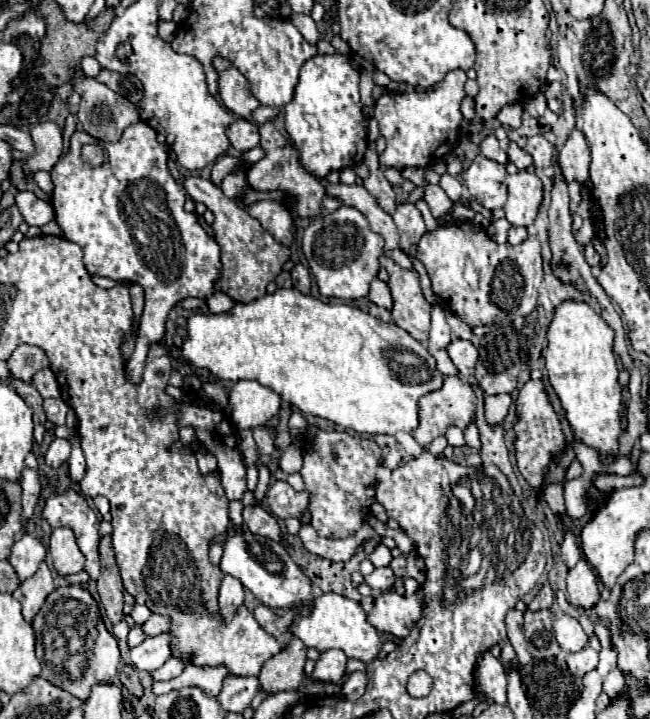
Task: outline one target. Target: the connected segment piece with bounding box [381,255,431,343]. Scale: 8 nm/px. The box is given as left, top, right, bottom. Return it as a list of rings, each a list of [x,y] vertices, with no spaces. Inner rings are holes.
[[[381,257],[383,267],[389,273],[389,289],[393,295],[393,321],[409,331],[421,343],[427,341],[431,323],[431,305],[425,301],[419,285],[419,273],[415,269],[403,269],[393,259]]]

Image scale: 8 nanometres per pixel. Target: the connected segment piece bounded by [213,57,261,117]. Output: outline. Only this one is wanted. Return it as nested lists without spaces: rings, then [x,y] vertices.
[[[215,57],[213,67],[219,73],[219,97],[223,105],[241,117],[249,117],[253,109],[257,109],[261,103],[253,97],[251,85],[243,77],[243,73],[233,67],[225,57]]]

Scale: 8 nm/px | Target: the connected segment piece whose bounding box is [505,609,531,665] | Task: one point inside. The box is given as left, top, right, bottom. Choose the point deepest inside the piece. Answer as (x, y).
(514, 620)

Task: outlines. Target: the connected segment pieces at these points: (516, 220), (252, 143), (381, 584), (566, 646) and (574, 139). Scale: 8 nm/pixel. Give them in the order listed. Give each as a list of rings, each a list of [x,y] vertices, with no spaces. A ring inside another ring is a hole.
[[[519,171],[515,175],[507,175],[505,185],[509,191],[507,203],[503,207],[507,221],[511,225],[531,225],[535,221],[543,197],[541,179],[535,173]]]
[[[239,119],[233,125],[229,125],[227,137],[229,137],[231,145],[239,153],[245,153],[245,151],[249,151],[249,149],[259,145],[259,127],[255,123],[251,123],[251,121]]]
[[[379,567],[375,569],[371,575],[365,577],[365,583],[375,591],[375,593],[381,593],[381,591],[389,591],[393,589],[393,583],[395,583],[395,573],[391,571],[391,567]]]
[[[561,615],[553,623],[553,631],[555,631],[557,643],[567,653],[575,653],[575,651],[579,651],[579,649],[583,649],[587,645],[587,635],[585,635],[583,627],[571,615]]]
[[[573,129],[565,145],[559,149],[559,165],[567,183],[579,181],[585,183],[589,177],[589,147],[585,135],[579,129]]]

